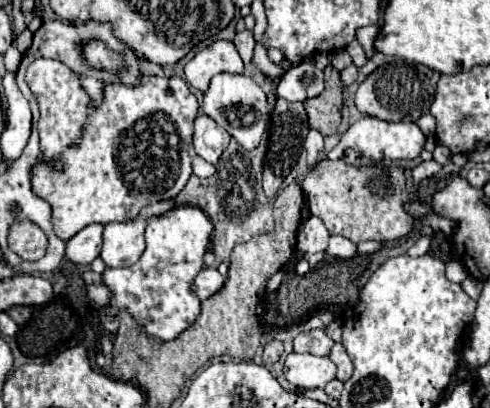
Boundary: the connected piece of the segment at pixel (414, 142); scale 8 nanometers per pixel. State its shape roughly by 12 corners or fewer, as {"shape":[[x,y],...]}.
{"shape":[[366,115],[328,159],[346,149],[380,159],[414,159],[424,149],[416,123]]}

